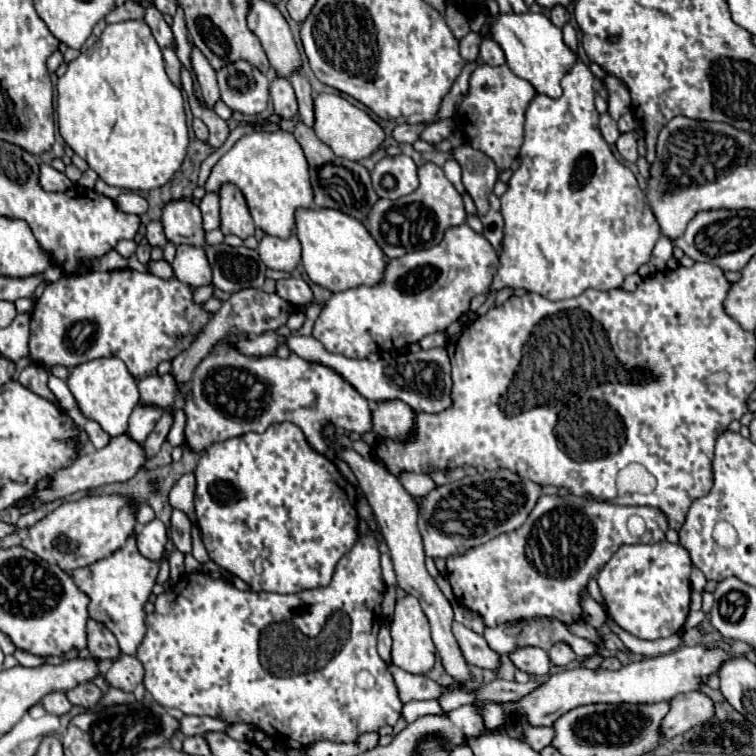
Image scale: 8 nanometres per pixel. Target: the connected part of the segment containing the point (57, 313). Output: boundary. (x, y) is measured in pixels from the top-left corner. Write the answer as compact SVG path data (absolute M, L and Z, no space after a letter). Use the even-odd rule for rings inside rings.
M131 268L117 272L89 272L85 276L69 278L63 276L61 280L49 284L42 294L31 312L31 340L28 352L29 360L33 364L41 364L45 368L53 368L57 364L75 368L77 364L83 364L87 360L115 356L125 362L125 366L135 378L147 376L155 370L159 362L173 360L179 352L189 348L211 316L203 312L199 304L193 302L191 286L179 282L177 278L161 280L149 272L141 274ZM81 320L89 320L89 324L97 328L97 336L93 336L93 344L89 344L89 348L73 348L73 344L69 344L69 328L73 328L73 324L81 324Z

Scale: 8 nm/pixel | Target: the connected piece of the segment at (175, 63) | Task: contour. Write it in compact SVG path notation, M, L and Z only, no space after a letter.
M165 48L165 50L163 50L163 58L165 58L167 76L171 78L171 82L173 82L177 88L181 88L181 62L179 62L175 50Z

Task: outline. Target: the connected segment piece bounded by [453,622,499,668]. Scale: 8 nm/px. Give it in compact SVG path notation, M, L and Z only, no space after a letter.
M453 622L453 634L455 634L455 638L463 650L465 660L471 666L479 666L479 668L497 668L499 666L497 652L493 652L487 646L483 636L479 636L477 632L473 632L471 628L467 628L459 622Z

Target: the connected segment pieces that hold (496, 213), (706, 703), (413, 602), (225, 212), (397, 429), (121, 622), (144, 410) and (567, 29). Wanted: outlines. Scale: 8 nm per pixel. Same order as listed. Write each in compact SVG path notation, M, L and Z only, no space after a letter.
M463 144L455 150L451 150L451 156L461 164L463 168L463 184L465 184L465 190L471 194L475 206L477 206L477 214L483 222L483 236L491 242L491 246L495 250L501 250L501 240L503 240L503 216L501 216L501 206L499 206L499 198L493 194L493 184L497 182L497 176L499 176L499 170L495 166L495 162L485 156L481 150L475 150L471 148L469 144Z
M687 692L669 700L669 712L661 720L663 740L685 734L689 728L707 722L713 716L713 702L703 692Z
M411 594L403 596L395 604L395 614L391 620L391 638L393 638L393 664L411 672L411 674L427 674L435 662L435 646L429 634L429 620L419 604L419 600Z
M221 184L219 188L219 204L221 204L221 232L235 234L239 238L253 236L255 224L249 216L249 208L245 204L245 196L235 184Z
M401 400L379 402L373 406L373 432L405 442L415 434L415 412Z
M135 536L127 538L125 546L113 552L109 558L97 560L91 566L77 568L73 572L73 580L89 598L89 616L101 624L105 624L117 638L123 654L137 654L137 648L145 636L145 604L149 602L151 590L155 586L159 574L159 564L141 556L137 550Z
M139 404L131 418L129 418L129 428L127 428L127 434L137 440L137 442L145 442L145 438L153 432L157 420L161 418L163 410L161 408L149 408L145 404Z
M565 24L563 26L563 40L565 40L565 44L577 54L577 32L575 32L575 28L571 26L571 24Z

